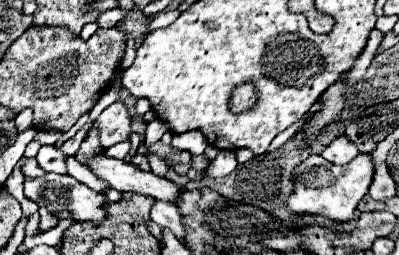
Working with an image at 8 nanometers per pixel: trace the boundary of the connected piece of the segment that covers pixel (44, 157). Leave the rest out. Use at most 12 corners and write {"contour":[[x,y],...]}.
{"contour":[[41,146],[37,164],[45,172],[67,174],[65,156],[55,146]]}

